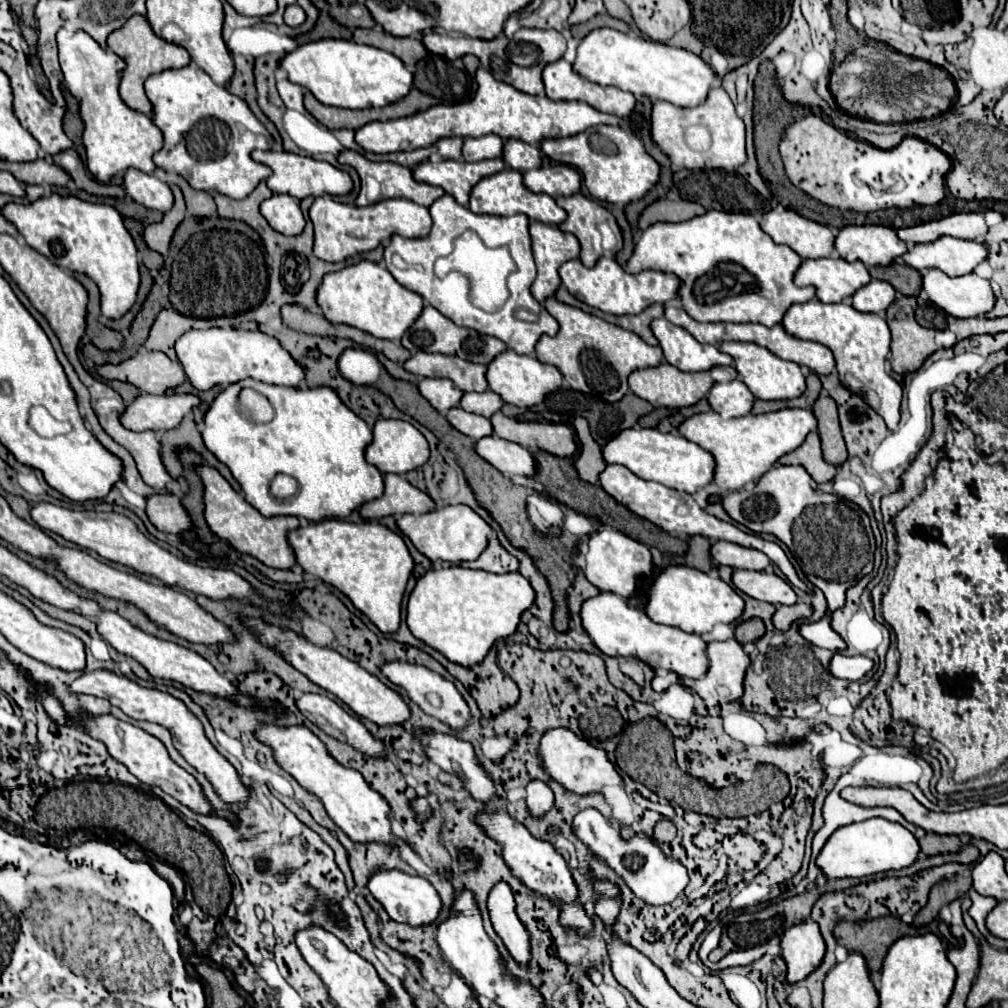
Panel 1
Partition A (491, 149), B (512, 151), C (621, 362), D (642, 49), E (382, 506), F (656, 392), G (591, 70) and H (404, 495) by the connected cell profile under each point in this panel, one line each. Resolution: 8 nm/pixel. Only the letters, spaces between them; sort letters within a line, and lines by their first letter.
A
B
C
D G
E H
F

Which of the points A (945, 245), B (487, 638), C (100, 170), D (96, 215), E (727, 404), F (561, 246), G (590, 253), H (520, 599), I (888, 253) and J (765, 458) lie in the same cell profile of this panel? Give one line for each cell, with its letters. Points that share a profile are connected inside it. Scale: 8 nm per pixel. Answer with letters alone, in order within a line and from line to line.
A
B H
C
D
E
F
G
I
J

